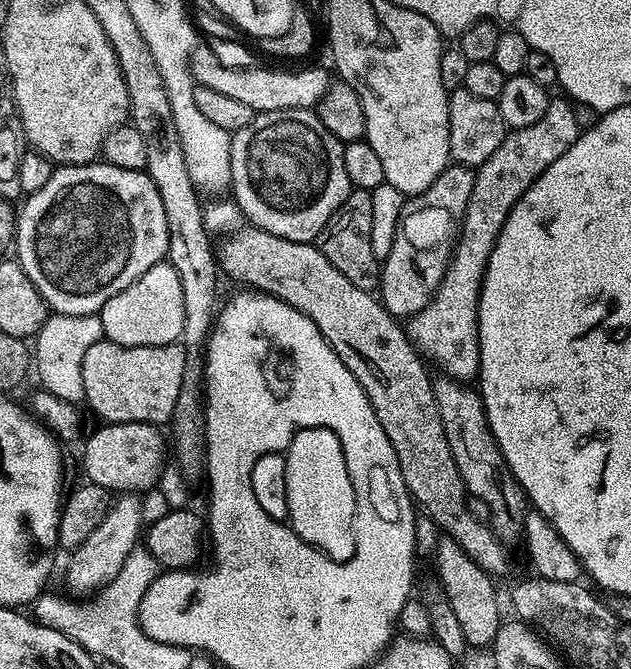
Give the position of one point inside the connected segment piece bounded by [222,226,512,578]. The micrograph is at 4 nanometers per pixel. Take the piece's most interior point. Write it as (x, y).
(372, 344)

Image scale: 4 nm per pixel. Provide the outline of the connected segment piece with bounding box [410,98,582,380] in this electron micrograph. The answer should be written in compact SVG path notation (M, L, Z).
M549 99L546 114L542 114L542 118L538 118L538 122L534 122L534 126L511 129L498 146L498 150L494 150L494 154L490 154L490 158L486 158L486 162L475 169L476 181L474 190L470 194L470 202L466 206L464 227L460 229L460 239L456 242L456 250L452 253L452 261L448 264L444 280L432 295L430 303L417 316L411 317L410 332L415 343L425 353L430 352L445 367L443 369L457 379L475 377L480 371L480 339L478 338L480 286L484 281L484 271L488 265L490 250L494 250L494 242L498 238L510 210L520 201L522 194L526 194L526 190L530 190L532 183L551 164L558 162L558 158L562 158L562 154L566 154L566 150L570 150L570 146L574 146L574 142L580 137L582 123L580 124L579 118L576 117L577 105L571 99L563 99Z

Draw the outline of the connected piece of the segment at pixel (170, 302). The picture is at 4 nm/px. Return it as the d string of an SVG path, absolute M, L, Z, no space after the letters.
M167 262L150 266L142 278L130 282L126 290L118 290L110 302L100 307L98 313L104 339L122 346L162 346L177 343L184 334L184 303L182 282L178 270Z

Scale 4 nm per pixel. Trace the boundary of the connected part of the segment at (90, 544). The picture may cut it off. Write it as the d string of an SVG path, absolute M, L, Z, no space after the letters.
M120 494L109 503L108 511L98 522L97 529L80 546L70 552L70 558L72 558L72 561L68 564L68 580L70 583L78 588L96 588L95 590L103 589L105 584L112 583L114 574L118 574L118 570L121 570L122 564L126 561L126 556L138 547L142 529L146 524L144 508L140 505L139 498L141 497L136 494Z

